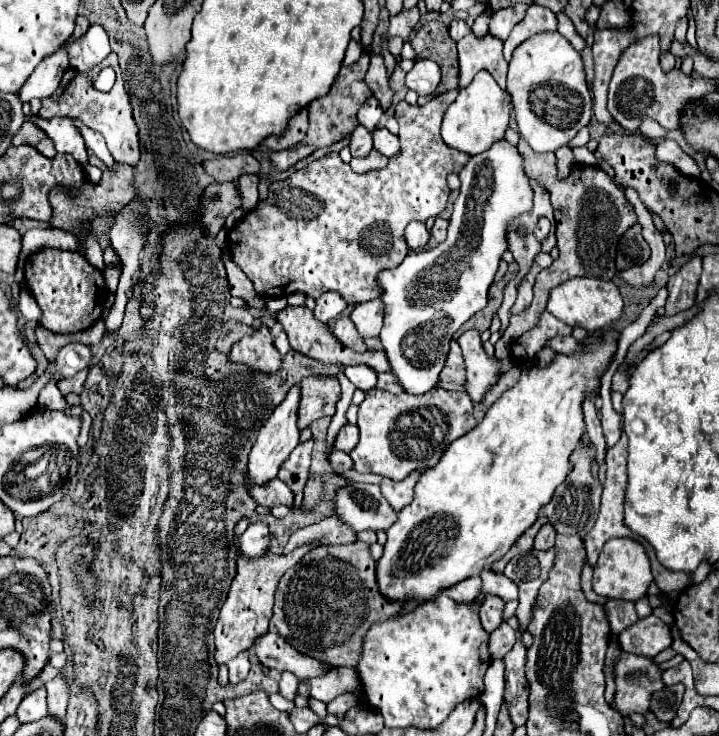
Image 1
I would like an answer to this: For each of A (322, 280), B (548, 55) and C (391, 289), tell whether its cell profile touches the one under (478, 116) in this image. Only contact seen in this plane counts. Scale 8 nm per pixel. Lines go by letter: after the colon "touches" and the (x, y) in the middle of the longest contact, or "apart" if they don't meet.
A: touches (441, 134)
B: touches (509, 98)
C: touches (487, 149)

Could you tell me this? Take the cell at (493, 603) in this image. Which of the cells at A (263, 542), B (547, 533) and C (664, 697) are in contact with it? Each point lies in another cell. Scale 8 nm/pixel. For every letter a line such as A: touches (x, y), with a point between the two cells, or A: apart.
A: apart
B: apart
C: apart

